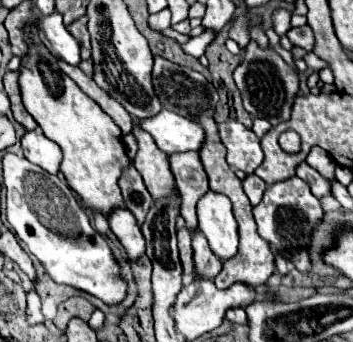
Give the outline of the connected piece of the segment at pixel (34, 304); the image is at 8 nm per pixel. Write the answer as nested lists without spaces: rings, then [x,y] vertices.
[[[34,290],[28,292],[28,310],[26,310],[26,316],[28,316],[30,324],[44,322],[44,316],[40,312],[40,296]]]

